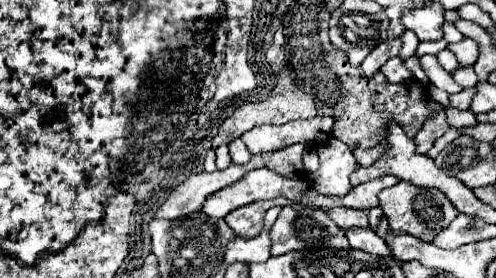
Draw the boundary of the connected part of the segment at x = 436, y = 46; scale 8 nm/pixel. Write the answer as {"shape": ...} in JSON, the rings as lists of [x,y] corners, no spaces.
{"shape":[[[439,39],[439,41],[425,41],[425,43],[419,43],[419,49],[417,49],[417,51],[421,51],[421,57],[423,57],[423,55],[427,55],[427,53],[437,55],[437,53],[443,51],[443,49],[447,49],[447,41],[445,41],[445,39]]]}

